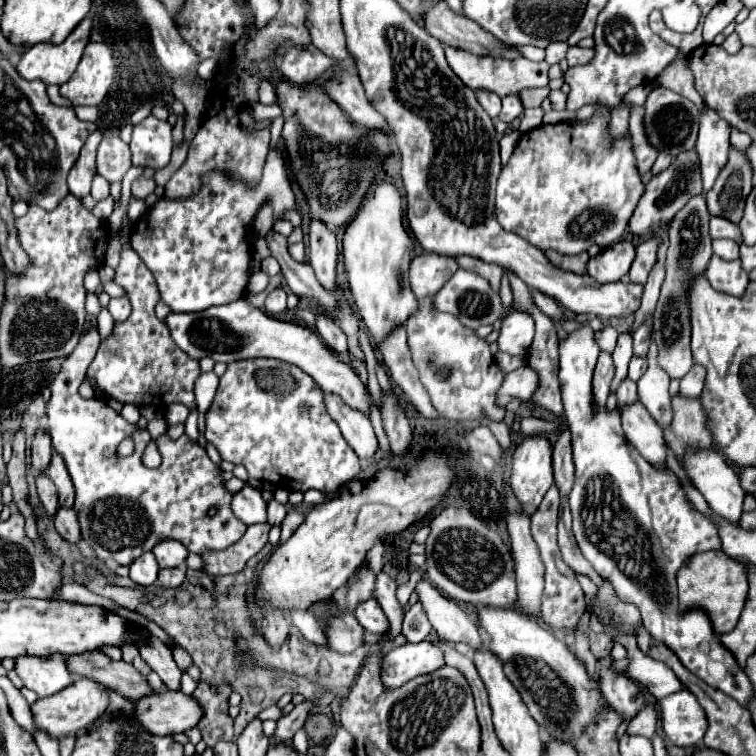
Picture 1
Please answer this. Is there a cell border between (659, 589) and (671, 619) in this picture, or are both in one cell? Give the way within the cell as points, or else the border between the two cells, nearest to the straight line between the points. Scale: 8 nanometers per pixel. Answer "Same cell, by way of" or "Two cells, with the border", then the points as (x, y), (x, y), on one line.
Same cell, by way of (663, 604)

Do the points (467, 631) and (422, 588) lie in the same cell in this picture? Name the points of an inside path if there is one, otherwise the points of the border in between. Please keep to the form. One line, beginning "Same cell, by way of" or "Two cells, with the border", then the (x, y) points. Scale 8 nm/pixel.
Same cell, by way of (445, 612)

